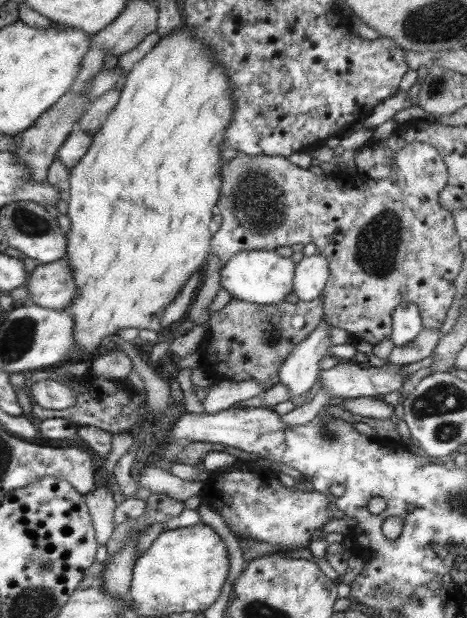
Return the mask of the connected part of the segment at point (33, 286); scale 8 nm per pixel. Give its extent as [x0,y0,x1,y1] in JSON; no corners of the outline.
[24,258,78,311]

